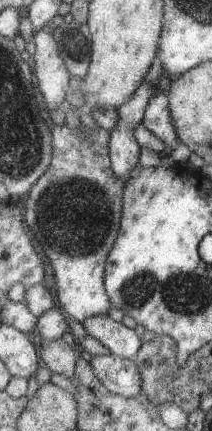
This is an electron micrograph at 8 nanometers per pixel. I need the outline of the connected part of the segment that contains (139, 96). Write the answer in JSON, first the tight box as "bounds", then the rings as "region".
{"bounds":[109,81,156,178],"region":[[[142,81],[127,102],[117,108],[117,122],[109,132],[109,157],[114,172],[120,178],[124,178],[138,164],[142,144],[135,136],[135,130],[144,118],[156,85]]]}

